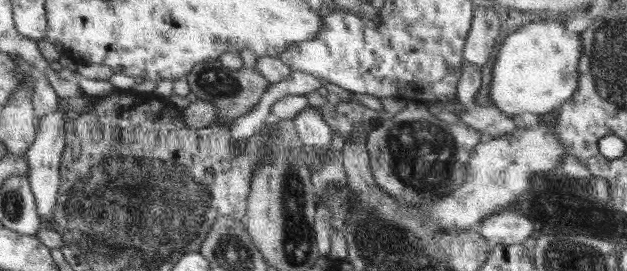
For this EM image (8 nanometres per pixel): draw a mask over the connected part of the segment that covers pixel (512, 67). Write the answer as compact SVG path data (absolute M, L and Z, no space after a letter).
M566 22L528 24L508 35L498 49L489 86L490 104L510 117L523 112L543 115L560 108L578 88L580 33L568 32Z

